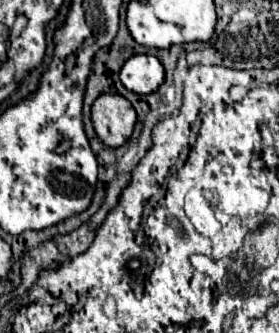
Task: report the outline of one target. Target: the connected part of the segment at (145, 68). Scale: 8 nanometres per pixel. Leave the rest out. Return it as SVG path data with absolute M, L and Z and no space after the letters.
M132 56L120 70L120 82L136 94L152 94L164 84L164 66L156 56Z

